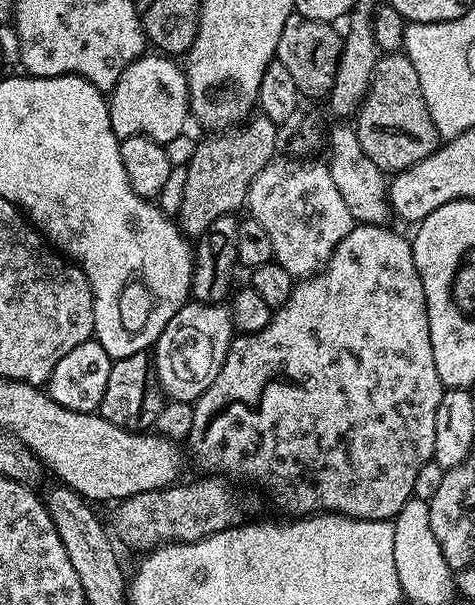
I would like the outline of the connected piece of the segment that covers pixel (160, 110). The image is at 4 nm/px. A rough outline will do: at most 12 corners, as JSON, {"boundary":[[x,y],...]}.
{"boundary":[[144,53],[109,92],[119,140],[184,134],[191,98],[174,58]]}

